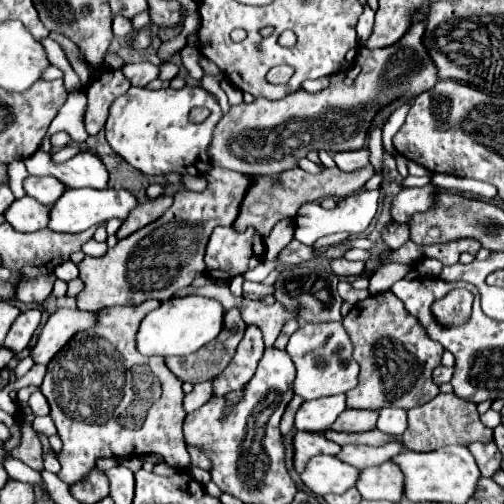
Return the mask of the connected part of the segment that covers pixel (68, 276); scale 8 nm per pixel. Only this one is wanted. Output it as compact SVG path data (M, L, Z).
M69 260L69 262L63 262L63 264L59 264L55 270L55 276L59 278L59 280L63 280L63 282L69 282L69 280L73 280L73 278L77 278L77 274L79 274L79 270L77 270L77 266Z

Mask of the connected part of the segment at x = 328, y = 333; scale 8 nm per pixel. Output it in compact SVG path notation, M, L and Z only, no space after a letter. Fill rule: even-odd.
M321 322L321 324L303 324L289 340L287 352L297 366L297 376L293 390L303 400L315 400L323 396L335 396L349 392L357 386L359 364L353 358L353 346L347 330L341 322Z

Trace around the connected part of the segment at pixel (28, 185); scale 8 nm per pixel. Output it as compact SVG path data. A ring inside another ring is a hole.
M29 176L25 180L25 192L29 196L37 198L41 204L53 206L63 196L65 190L67 190L67 186L61 180L53 178L53 176L43 176L43 178Z

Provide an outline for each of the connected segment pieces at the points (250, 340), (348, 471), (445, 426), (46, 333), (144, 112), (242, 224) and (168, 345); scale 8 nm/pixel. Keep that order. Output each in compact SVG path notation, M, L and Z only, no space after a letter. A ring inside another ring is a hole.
M249 324L245 330L243 340L237 346L237 352L229 366L213 380L215 394L229 394L235 390L241 390L243 384L247 384L257 368L257 362L261 360L265 350L263 334L255 324Z
M313 456L307 470L301 474L307 490L317 496L343 494L353 488L359 480L359 470L347 462L337 460L337 456Z
M441 392L427 404L411 408L409 410L409 428L401 436L401 442L405 444L405 448L413 450L413 452L433 452L433 450L449 446L449 444L467 446L471 442L491 442L491 440L493 440L493 430L485 428L483 422L479 420L477 404L471 400L459 398L455 392L451 392L451 394Z
M61 308L49 316L43 326L39 340L31 352L35 362L47 364L65 344L69 344L79 332L89 330L97 324L97 312Z
M185 84L181 90L173 90L173 88L149 90L149 88L135 88L133 86L133 88L129 88L129 92L125 96L119 96L113 102L111 112L109 112L109 120L105 124L105 138L115 154L119 154L125 162L129 162L133 168L141 170L143 174L165 176L165 174L175 172L175 174L203 176L211 170L211 160L209 160L207 150L209 150L211 138L213 138L213 128L217 126L221 116L223 116L223 112L221 112L215 96L211 96L201 86ZM195 106L205 106L211 110L211 124L189 122L189 110Z
M369 164L369 166L365 166L361 170L353 170L353 172L341 172L337 168L331 168L331 170L323 170L313 176L313 174L303 172L301 168L293 168L289 172L283 172L279 178L269 178L269 176L257 178L253 188L249 188L249 192L241 204L241 214L233 226L239 230L253 226L253 228L257 228L257 232L261 232L261 236L267 238L279 220L293 218L303 204L321 200L325 196L333 196L333 198L351 196L351 194L359 192L373 174L375 174L375 170Z
M175 296L145 316L137 332L137 350L145 356L187 356L219 336L223 330L223 314L223 306L213 298Z

